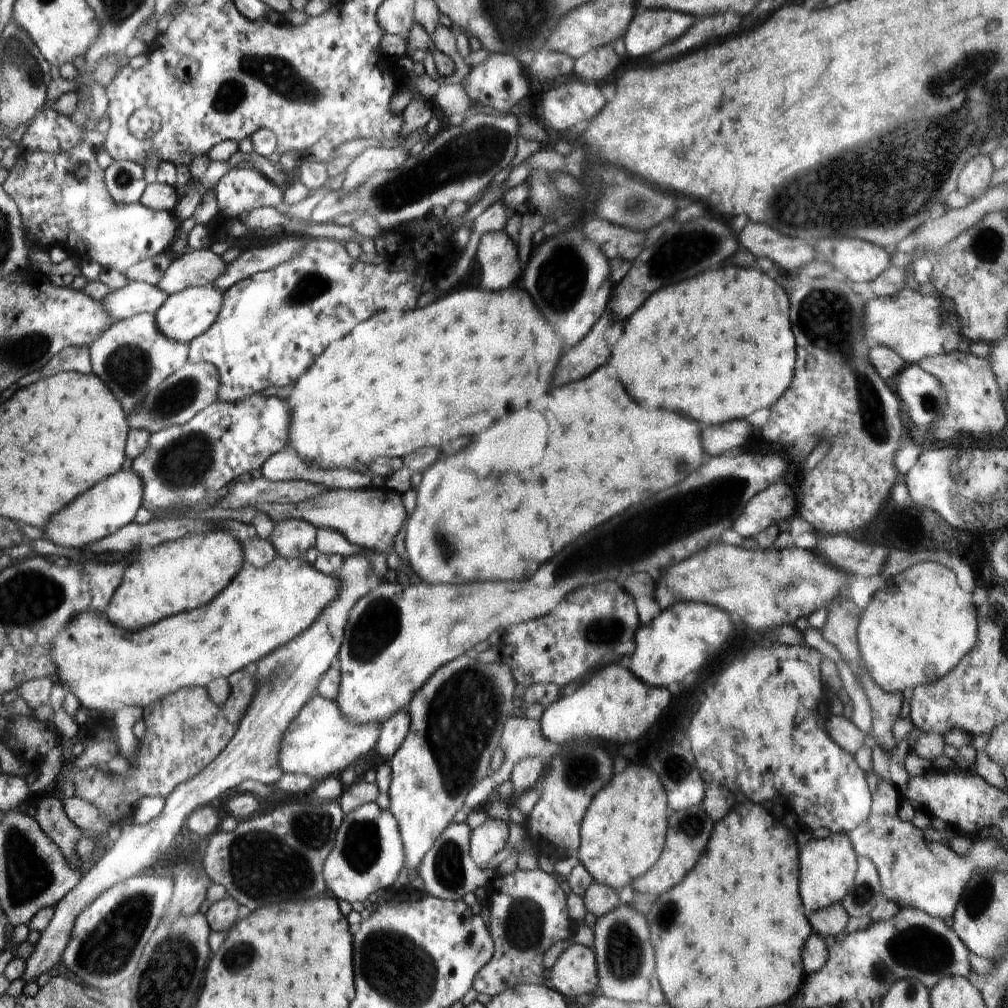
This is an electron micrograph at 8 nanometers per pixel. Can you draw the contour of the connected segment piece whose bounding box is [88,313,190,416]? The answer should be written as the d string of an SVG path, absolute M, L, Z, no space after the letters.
M139 313L123 319L98 338L88 350L93 374L106 384L118 402L124 407L125 415L139 412L145 396L158 389L173 373L189 360L189 344L167 338L157 328L156 318L149 313Z

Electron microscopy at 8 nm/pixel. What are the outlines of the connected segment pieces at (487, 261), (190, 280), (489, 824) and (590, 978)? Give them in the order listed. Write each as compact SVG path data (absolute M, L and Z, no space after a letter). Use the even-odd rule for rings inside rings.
M504 229L480 238L476 258L482 268L482 286L486 290L502 290L520 276L519 250Z
M210 249L186 252L174 258L157 288L170 295L189 287L212 285L220 274L224 274L227 264L221 256Z
M487 819L471 831L469 854L471 860L480 868L488 864L493 856L506 847L508 824L498 819Z
M570 943L550 972L553 988L564 997L598 993L599 981L594 948Z

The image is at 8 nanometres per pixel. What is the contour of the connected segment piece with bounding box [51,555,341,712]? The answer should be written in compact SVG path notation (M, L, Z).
M278 555L264 567L243 563L226 588L210 604L192 610L194 614L178 614L140 632L128 634L113 626L104 615L98 615L97 611L85 611L57 635L51 647L53 661L59 668L60 680L56 682L67 685L82 708L116 712L116 698L118 706L146 706L178 688L206 686L218 676L229 678L234 672L248 667L250 662L285 646L328 609L340 590L341 581L334 574L326 575L315 570L304 556L286 559Z

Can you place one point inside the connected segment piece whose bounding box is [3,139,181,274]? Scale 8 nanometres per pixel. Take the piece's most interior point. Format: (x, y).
(62, 198)

